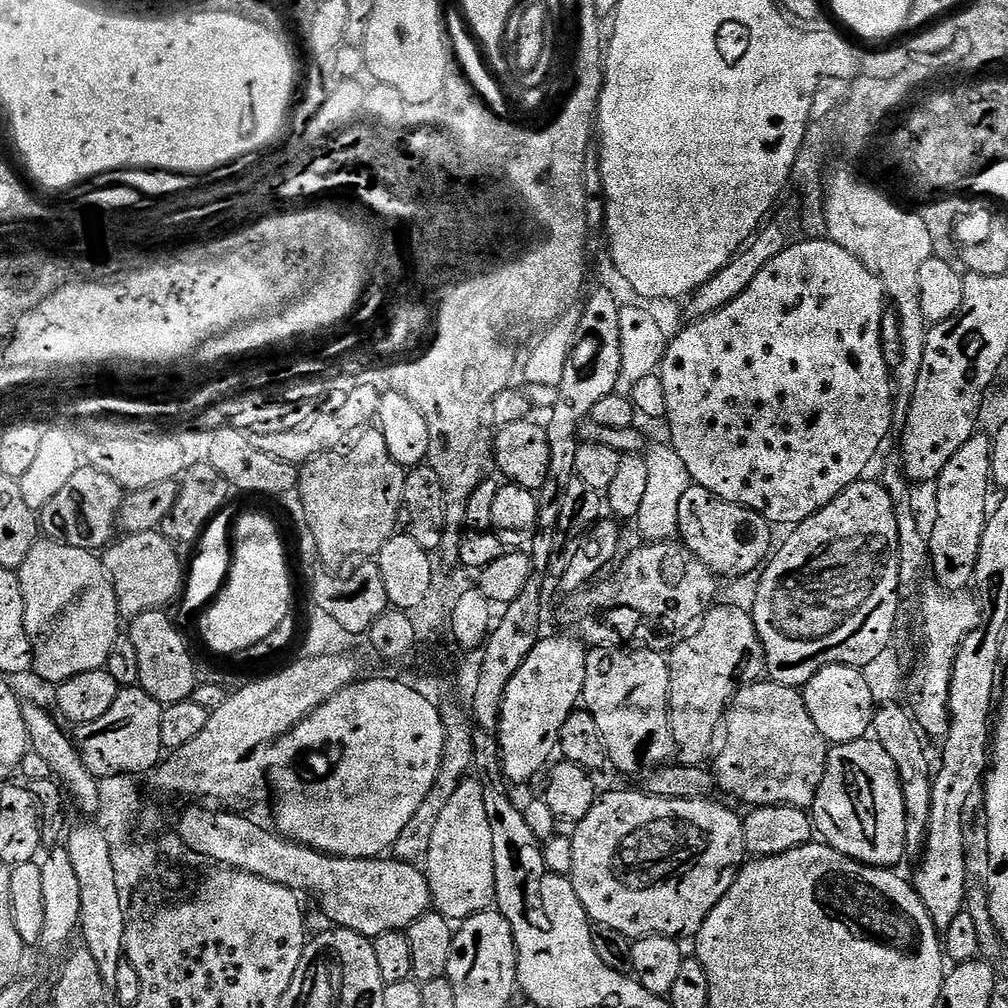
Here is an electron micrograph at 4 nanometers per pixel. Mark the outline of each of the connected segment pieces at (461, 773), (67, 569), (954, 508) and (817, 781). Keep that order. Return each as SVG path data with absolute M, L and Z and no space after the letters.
M458 712L443 713L444 717L444 749L442 750L442 762L438 766L438 775L434 777L434 786L430 786L430 794L426 794L426 802L418 806L414 818L406 822L406 830L398 834L398 838L392 844L391 855L403 864L416 864L423 861L430 850L430 838L433 837L434 826L442 815L442 810L450 803L454 790L458 788L461 780L465 779L473 771L473 764L468 758L472 755L472 731L468 727L465 715Z
M47 538L37 539L36 545L26 554L26 560L18 570L22 602L24 603L24 625L32 643L32 668L46 683L59 686L64 680L78 674L103 668L110 658L110 646L122 635L122 617L118 610L116 595L104 570L101 557L95 551L60 544Z
M977 434L942 466L942 474L934 482L936 488L936 521L932 524L932 532L927 533L928 555L930 557L930 572L936 575L935 583L939 587L955 594L967 589L970 582L976 579L976 563L978 562L978 550L982 546L982 534L988 524L990 504L988 508L988 488L992 484L992 445L991 435Z
M771 682L744 685L724 713L722 744L723 740L724 749L721 752L719 749L714 756L714 779L722 792L724 790L734 799L748 804L747 806L765 808L785 804L805 810L811 809L818 788L822 786L822 778L826 774L830 745L818 730L818 726L814 726L814 718L810 718L810 710L806 710L801 689Z

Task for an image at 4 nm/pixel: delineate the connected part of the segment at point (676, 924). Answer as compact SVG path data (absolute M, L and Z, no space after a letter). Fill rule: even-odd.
M641 790L641 792L608 792L605 796L603 793L590 810L590 814L586 814L586 818L582 818L580 823L575 825L571 838L574 846L574 866L572 867L570 879L574 890L578 894L578 902L582 902L588 918L593 924L611 926L614 930L618 930L618 934L626 934L630 938L641 936L695 937L696 933L700 931L702 922L706 922L710 910L714 910L714 906L718 906L718 902L722 902L726 890L730 890L734 878L740 873L746 860L744 821L741 813L738 814L734 809L719 804L716 798L701 798L698 800L674 798L668 800L664 796L653 796L647 790Z

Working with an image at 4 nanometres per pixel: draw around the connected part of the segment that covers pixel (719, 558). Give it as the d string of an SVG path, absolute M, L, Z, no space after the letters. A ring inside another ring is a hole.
M693 486L682 494L682 502L678 502L678 526L682 543L720 578L755 573L769 559L774 548L774 528L766 518L754 510L726 502L705 488Z

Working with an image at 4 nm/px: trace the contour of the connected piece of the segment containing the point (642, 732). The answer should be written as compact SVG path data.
M643 646L593 647L586 662L583 707L594 718L611 767L636 776L667 765L676 755L668 725L670 670L661 653Z

